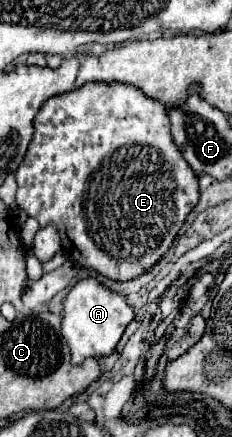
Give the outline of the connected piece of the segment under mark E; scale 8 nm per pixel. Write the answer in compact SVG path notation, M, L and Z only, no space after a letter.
M84 83L76 91L68 91L64 95L54 95L52 99L44 101L44 107L40 107L36 119L34 119L34 135L32 143L28 145L28 151L20 163L20 169L16 171L16 183L18 183L18 193L16 193L16 203L20 209L24 209L30 217L38 219L40 227L54 223L60 231L62 237L62 251L68 259L72 259L80 267L96 269L98 273L116 279L116 281L128 281L144 271L148 271L172 245L174 237L178 235L186 215L194 209L198 203L198 181L196 173L190 169L190 165L184 161L180 149L174 145L172 135L170 135L170 123L166 117L166 107L156 101L148 99L138 87L130 87L128 83Z

